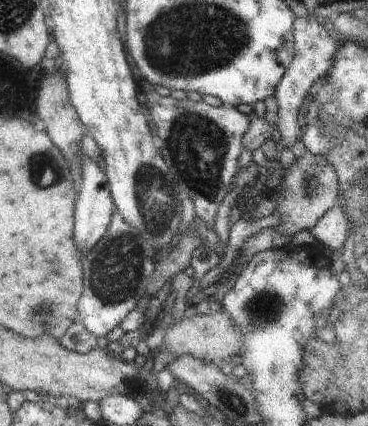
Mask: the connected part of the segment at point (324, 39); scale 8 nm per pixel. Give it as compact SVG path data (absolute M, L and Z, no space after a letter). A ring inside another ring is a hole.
M295 17L294 24L295 38L295 58L291 62L290 68L287 69L286 76L279 82L276 92L273 94L278 104L278 122L277 131L281 134L281 147L292 147L292 142L298 140L300 136L300 126L298 126L298 114L300 114L300 106L306 104L306 92L312 88L312 84L324 76L328 72L328 68L332 66L332 56L336 52L336 45L332 42L330 34L316 22L312 17Z

